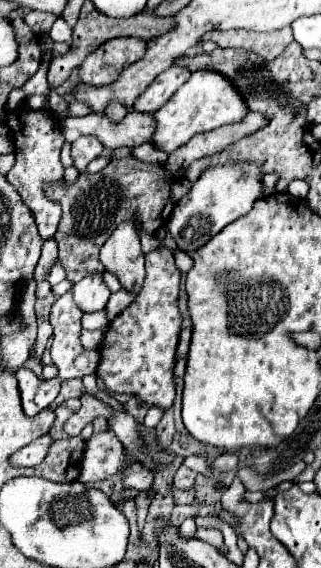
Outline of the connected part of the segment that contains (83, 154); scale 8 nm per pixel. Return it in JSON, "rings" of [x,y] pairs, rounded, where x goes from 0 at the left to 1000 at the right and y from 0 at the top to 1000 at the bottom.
{"rings":[[[243,241],[231,252],[224,252],[224,280],[231,280],[231,294],[243,301],[268,301],[268,290],[312,276],[312,269],[324,266],[324,255],[299,245],[299,241]]]}

